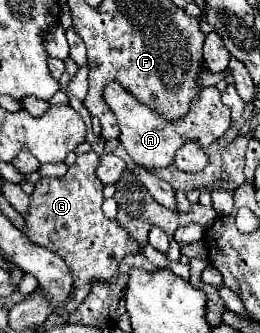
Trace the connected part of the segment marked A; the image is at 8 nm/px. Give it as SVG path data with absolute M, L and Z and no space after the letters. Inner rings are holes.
M110 81L104 87L104 101L112 109L112 113L118 119L120 127L120 143L126 147L128 155L134 159L136 165L152 169L152 167L168 167L174 163L174 153L186 143L188 139L200 141L200 145L206 149L210 143L220 139L228 127L230 127L230 109L222 105L220 101L220 91L216 87L206 87L202 93L192 101L190 111L176 119L176 121L166 121L162 115L156 115L154 109L148 105L136 101L132 93L128 93L120 83Z

